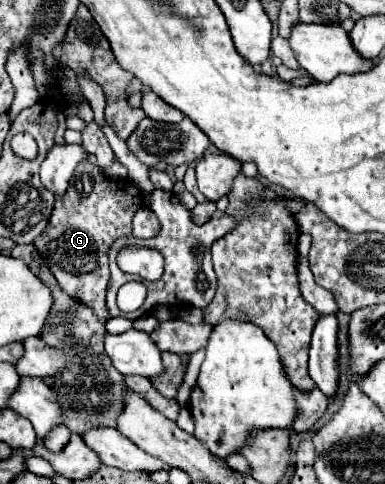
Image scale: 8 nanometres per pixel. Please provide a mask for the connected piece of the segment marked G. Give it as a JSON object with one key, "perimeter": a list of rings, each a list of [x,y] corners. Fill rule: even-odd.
{"perimeter":[[[83,160],[73,172],[73,180],[69,182],[69,190],[65,196],[59,196],[55,200],[55,210],[49,220],[49,228],[41,236],[37,236],[35,246],[39,254],[45,258],[49,270],[57,278],[63,292],[67,292],[71,298],[81,300],[85,306],[89,306],[103,322],[107,320],[107,306],[105,306],[105,288],[109,282],[109,262],[107,252],[111,244],[123,236],[131,234],[131,220],[133,214],[141,208],[141,190],[131,180],[111,180],[107,178],[95,164]]]}

